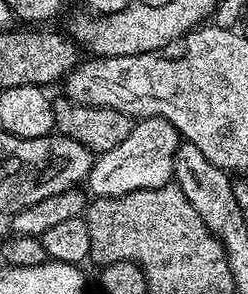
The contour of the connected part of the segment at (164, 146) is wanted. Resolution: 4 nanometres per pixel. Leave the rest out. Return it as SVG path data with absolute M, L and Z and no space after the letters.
M146 117L137 120L130 135L126 135L114 151L106 151L93 160L86 182L87 192L92 192L93 198L121 197L169 184L174 177L174 155L181 143L180 133L166 119Z

